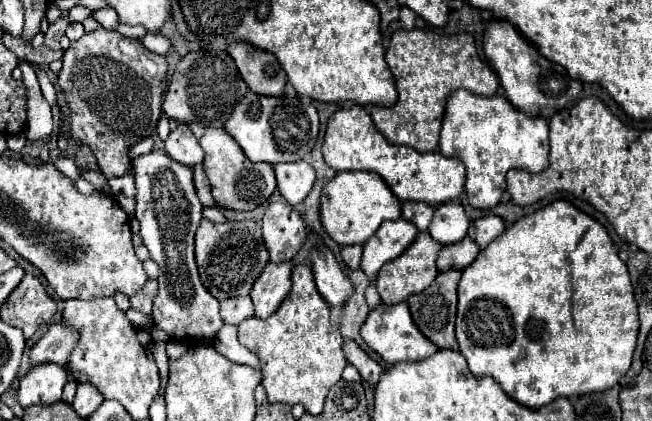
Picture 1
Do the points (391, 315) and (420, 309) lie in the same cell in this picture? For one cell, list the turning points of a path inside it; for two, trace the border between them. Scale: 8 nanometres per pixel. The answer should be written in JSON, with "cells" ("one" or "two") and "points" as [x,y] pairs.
{"cells":"two","points":[[406,302],[407,306],[409,306],[413,322],[417,325],[417,328],[431,342],[433,342],[433,344],[435,344],[435,346],[438,349]]}

